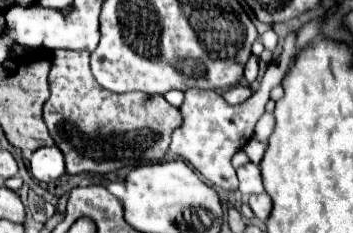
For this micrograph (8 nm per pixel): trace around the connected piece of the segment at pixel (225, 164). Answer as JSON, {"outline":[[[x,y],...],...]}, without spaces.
{"outline":[[[297,33],[287,35],[283,53],[277,55],[275,61],[267,67],[267,71],[261,79],[261,87],[245,103],[227,105],[219,93],[197,89],[197,87],[191,87],[185,91],[185,101],[179,107],[179,111],[183,115],[183,123],[173,131],[171,153],[185,159],[187,163],[191,163],[211,185],[221,187],[225,191],[237,189],[237,175],[231,165],[231,157],[253,137],[255,123],[265,113],[265,103],[269,101],[269,91],[275,85],[279,85],[283,75],[287,73],[287,69],[293,61],[293,55],[295,55],[295,35]]]}

